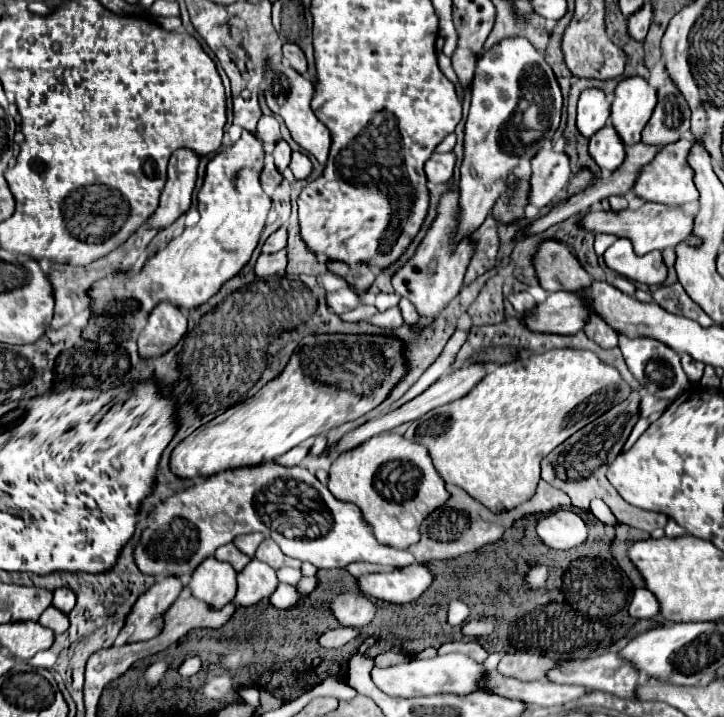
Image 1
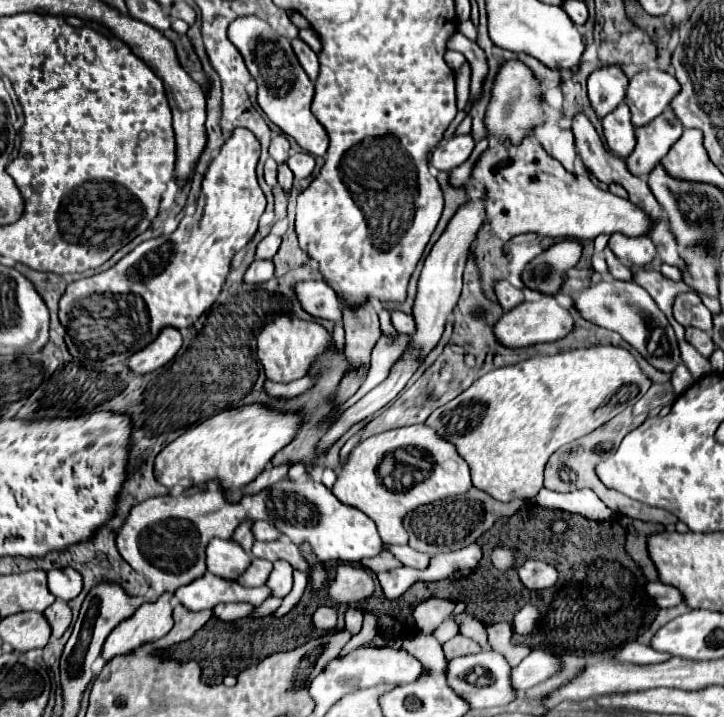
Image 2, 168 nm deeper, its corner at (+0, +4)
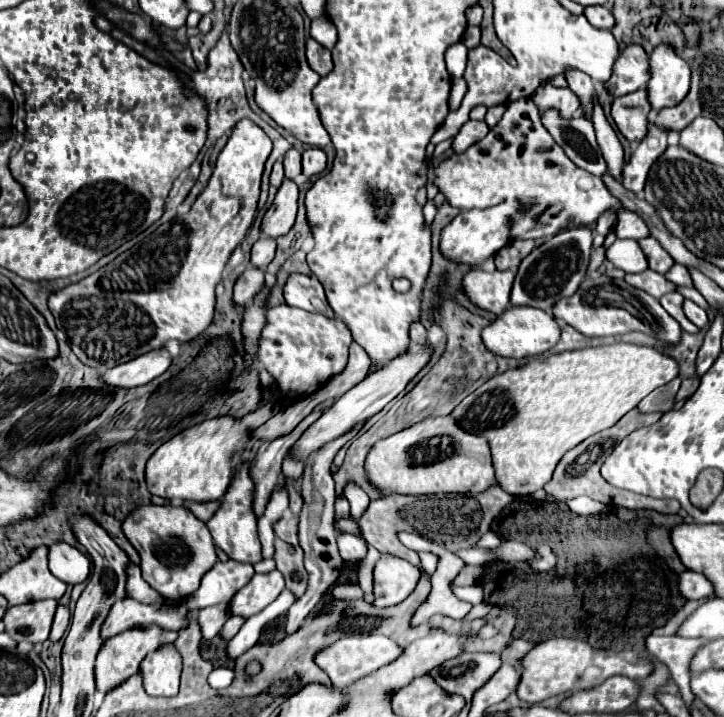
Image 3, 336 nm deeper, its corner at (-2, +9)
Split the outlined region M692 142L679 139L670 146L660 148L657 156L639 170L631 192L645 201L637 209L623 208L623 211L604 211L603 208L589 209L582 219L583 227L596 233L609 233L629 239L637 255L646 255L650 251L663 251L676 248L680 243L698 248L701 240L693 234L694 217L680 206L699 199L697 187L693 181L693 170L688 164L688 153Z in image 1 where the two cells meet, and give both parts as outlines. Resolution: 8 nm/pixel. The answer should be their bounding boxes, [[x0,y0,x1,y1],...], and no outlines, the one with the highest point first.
[[631,138,699,206],[582,202,701,255]]

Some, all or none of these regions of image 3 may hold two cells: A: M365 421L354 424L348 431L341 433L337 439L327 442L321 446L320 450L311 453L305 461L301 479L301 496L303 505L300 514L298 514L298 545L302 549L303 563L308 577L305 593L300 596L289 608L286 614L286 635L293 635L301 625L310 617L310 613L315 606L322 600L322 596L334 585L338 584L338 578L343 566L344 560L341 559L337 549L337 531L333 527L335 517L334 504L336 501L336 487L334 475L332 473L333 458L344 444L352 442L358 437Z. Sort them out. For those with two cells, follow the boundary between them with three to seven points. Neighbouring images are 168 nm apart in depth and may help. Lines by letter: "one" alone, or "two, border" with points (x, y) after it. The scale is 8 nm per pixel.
A: one

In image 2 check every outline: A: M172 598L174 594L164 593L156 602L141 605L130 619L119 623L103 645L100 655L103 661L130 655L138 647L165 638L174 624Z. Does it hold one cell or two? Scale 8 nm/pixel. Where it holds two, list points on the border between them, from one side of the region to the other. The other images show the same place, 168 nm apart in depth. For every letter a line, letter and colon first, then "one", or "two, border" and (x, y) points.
A: one

